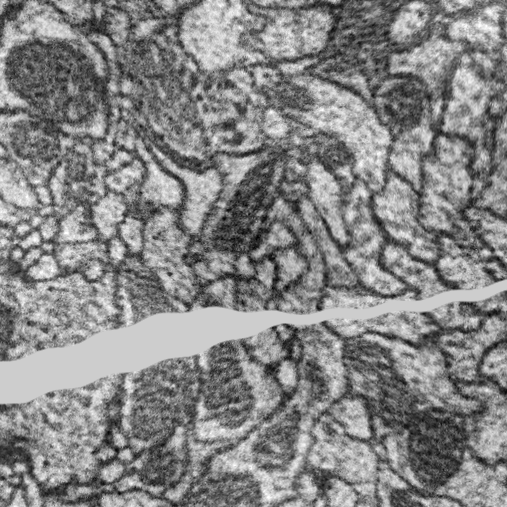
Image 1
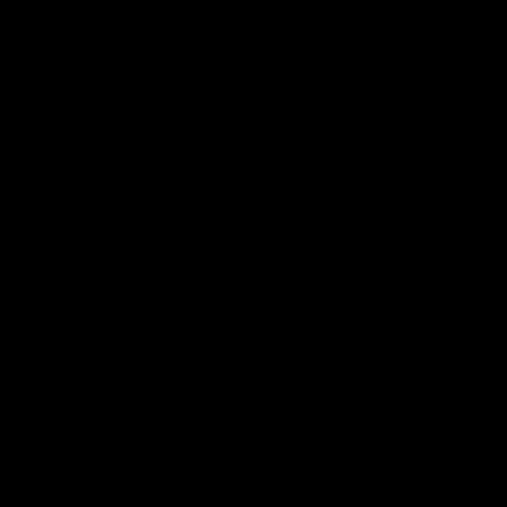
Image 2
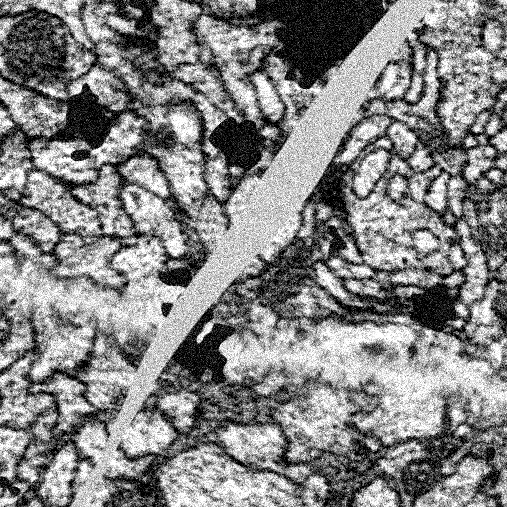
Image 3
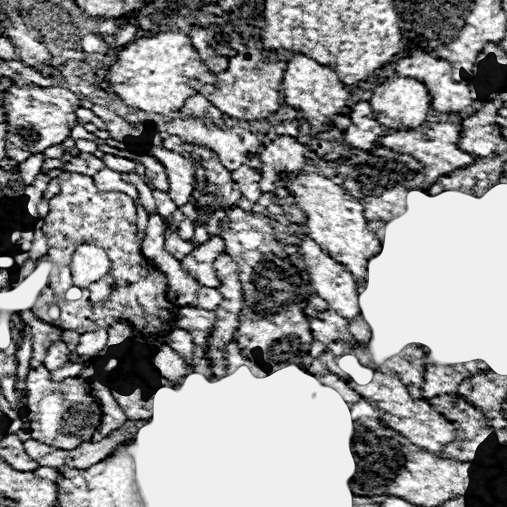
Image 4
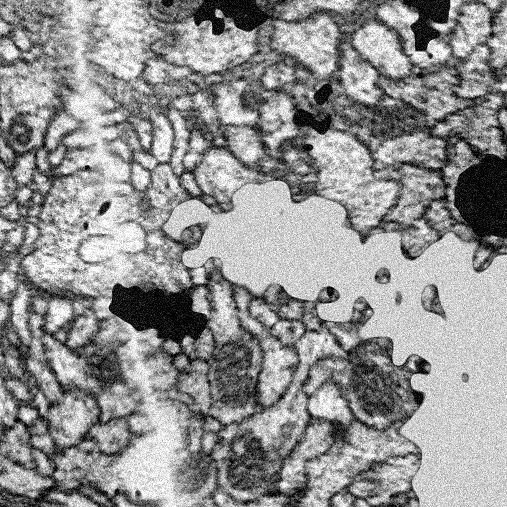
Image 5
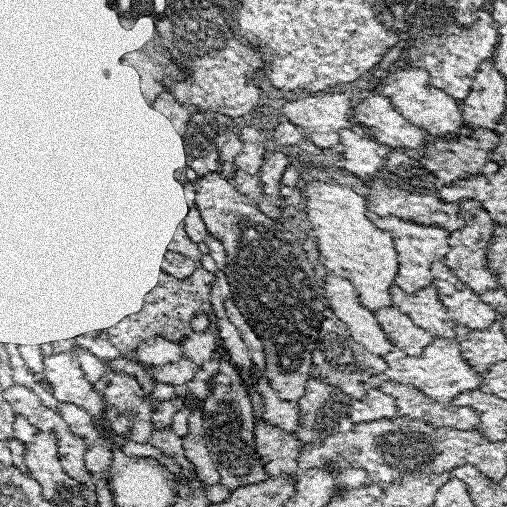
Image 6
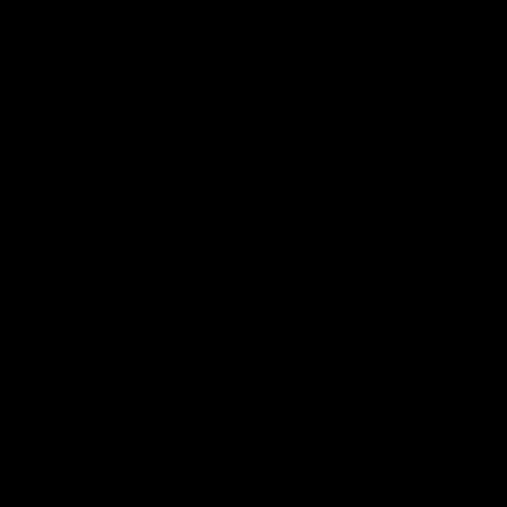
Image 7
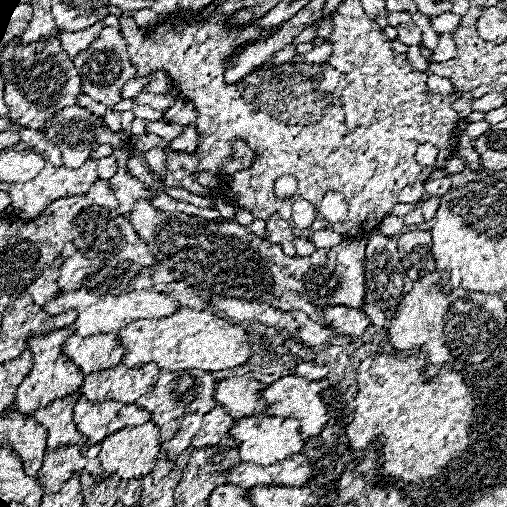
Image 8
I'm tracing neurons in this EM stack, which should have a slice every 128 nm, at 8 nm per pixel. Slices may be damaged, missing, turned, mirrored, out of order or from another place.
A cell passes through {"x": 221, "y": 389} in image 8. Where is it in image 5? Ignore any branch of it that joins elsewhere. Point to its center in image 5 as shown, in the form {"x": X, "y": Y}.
{"x": 360, "y": 81}

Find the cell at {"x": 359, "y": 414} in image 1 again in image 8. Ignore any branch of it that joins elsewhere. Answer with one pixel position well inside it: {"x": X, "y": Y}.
{"x": 43, "y": 288}

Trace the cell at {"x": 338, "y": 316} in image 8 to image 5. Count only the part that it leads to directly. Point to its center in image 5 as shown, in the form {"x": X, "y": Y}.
{"x": 196, "y": 109}

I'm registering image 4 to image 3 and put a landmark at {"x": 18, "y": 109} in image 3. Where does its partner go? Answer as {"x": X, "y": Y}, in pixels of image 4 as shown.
{"x": 410, "y": 414}

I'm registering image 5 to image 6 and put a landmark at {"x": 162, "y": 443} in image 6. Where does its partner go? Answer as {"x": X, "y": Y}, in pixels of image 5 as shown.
{"x": 167, "y": 397}

